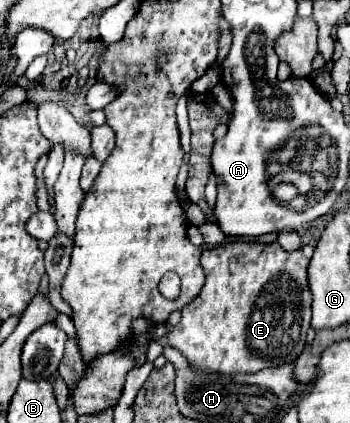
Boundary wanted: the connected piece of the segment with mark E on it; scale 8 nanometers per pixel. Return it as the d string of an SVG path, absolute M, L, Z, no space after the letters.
M224 243L202 251L202 267L206 283L200 297L184 307L182 321L166 335L168 345L184 353L192 367L218 373L256 373L266 367L292 363L302 353L310 329L312 305L312 291L306 273L308 259L302 251L288 253L278 243Z

